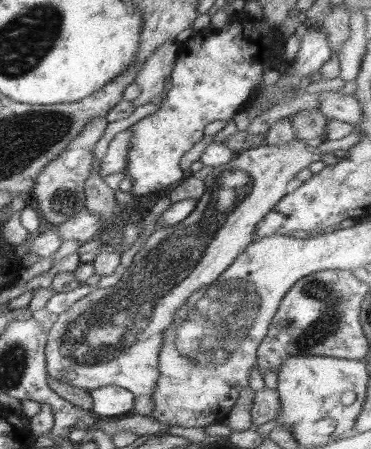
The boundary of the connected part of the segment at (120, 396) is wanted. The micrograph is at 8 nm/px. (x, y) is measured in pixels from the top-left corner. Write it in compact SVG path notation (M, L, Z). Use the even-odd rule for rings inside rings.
M108 385L89 392L93 399L92 413L101 418L116 418L134 409L134 393L125 388Z

